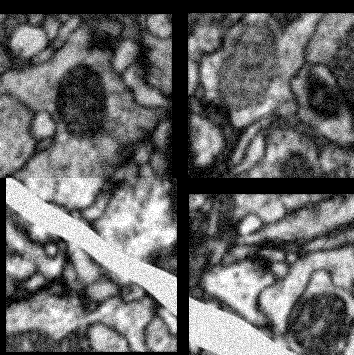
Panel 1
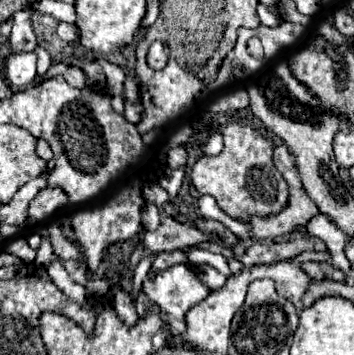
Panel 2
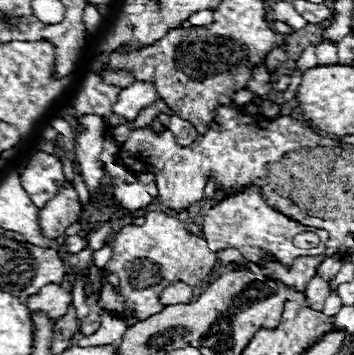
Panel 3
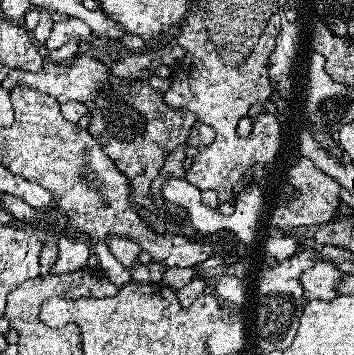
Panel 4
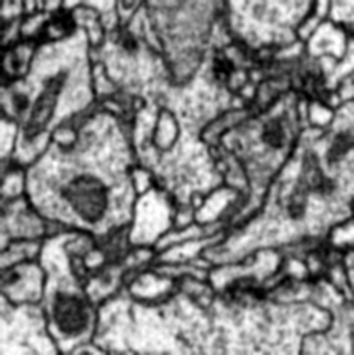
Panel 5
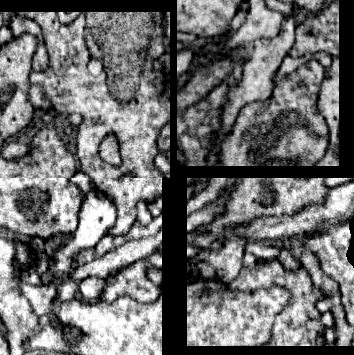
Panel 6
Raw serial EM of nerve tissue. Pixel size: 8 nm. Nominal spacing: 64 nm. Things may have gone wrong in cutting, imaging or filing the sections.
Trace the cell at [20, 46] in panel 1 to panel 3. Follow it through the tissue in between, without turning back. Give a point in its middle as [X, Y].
[282, 12]

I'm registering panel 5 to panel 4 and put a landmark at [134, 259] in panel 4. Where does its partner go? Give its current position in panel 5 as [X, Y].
[263, 263]

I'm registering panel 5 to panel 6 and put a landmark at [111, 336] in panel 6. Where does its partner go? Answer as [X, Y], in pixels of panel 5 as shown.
[158, 336]

